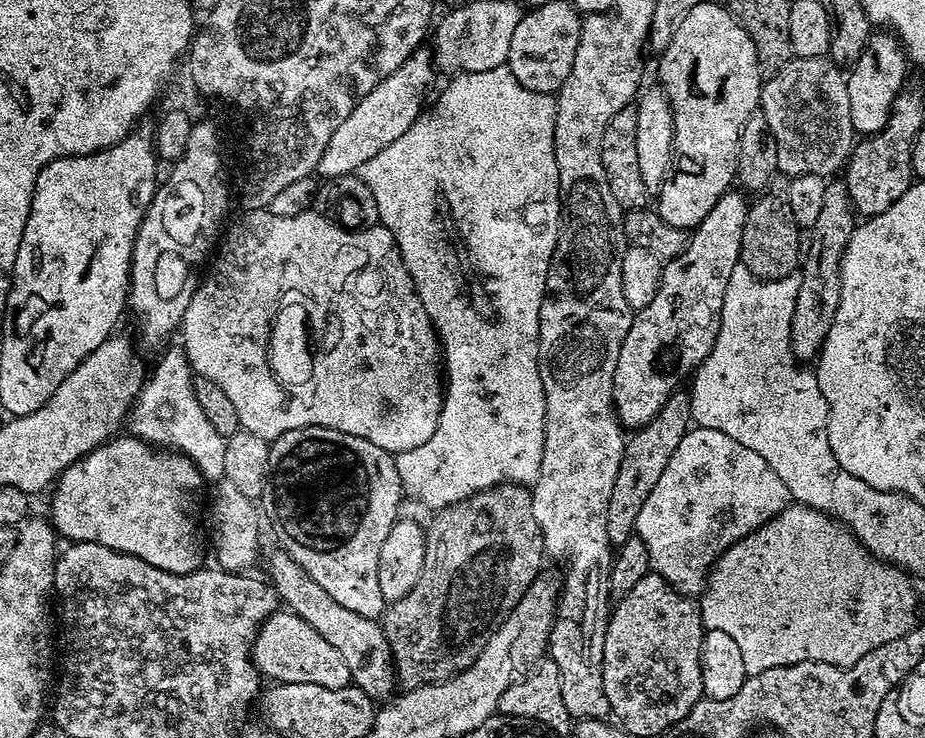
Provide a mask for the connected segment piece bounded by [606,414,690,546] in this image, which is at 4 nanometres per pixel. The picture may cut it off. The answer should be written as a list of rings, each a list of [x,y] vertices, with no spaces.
[[[661,414],[635,429],[627,437],[622,454],[622,462],[618,466],[618,478],[614,478],[614,490],[610,490],[610,506],[606,506],[606,534],[608,541],[619,546],[633,539],[636,531],[636,519],[642,511],[646,498],[650,498],[650,490],[658,478],[662,478],[662,470],[666,470],[666,462],[678,450],[678,442],[690,431],[690,420],[687,415],[668,416]]]

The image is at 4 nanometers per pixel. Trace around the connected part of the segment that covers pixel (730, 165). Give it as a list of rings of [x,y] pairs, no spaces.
[[[712,2],[694,6],[694,10],[690,10],[690,14],[682,18],[682,26],[674,30],[674,38],[670,38],[670,46],[666,46],[659,60],[659,83],[668,95],[674,118],[672,150],[675,171],[664,179],[664,185],[659,190],[658,213],[672,227],[695,230],[702,218],[706,218],[706,214],[714,210],[718,198],[722,198],[722,194],[729,191],[736,180],[740,131],[757,111],[762,87],[762,68],[756,58],[754,42],[735,15],[729,9],[727,12],[722,5]]]

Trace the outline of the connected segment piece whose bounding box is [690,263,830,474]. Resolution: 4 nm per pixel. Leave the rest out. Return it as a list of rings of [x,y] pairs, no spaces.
[[[736,264],[730,282],[726,282],[718,338],[690,380],[691,419],[699,427],[722,430],[722,434],[734,438],[734,442],[742,442],[746,450],[762,454],[762,458],[770,462],[774,474],[786,474],[786,458],[802,458],[802,444],[830,444],[826,434],[828,407],[826,398],[822,398],[818,378],[811,367],[801,366],[792,352],[790,328],[799,285],[799,275],[781,280],[759,280],[744,264]]]

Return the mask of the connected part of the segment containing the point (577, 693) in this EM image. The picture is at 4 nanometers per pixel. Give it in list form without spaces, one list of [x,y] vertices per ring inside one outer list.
[[[602,602],[592,604],[592,620],[564,620],[558,614],[552,624],[551,636],[548,639],[548,656],[556,661],[559,673],[563,676],[563,702],[566,703],[566,710],[571,719],[605,719],[611,713],[605,683],[602,682],[606,628]]]

